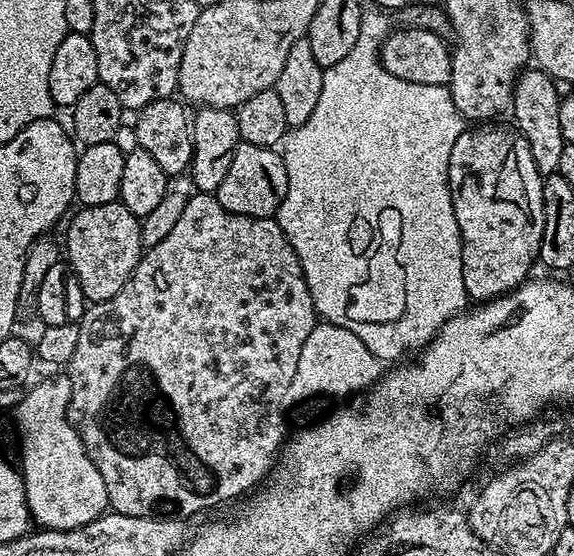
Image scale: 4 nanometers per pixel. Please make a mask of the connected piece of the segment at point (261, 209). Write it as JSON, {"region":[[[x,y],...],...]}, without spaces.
{"region":[[[244,142],[237,145],[231,158],[231,167],[227,170],[227,178],[223,178],[223,186],[219,186],[215,193],[217,201],[229,212],[255,218],[276,217],[286,194],[287,170],[284,155],[277,148],[251,146]]]}

